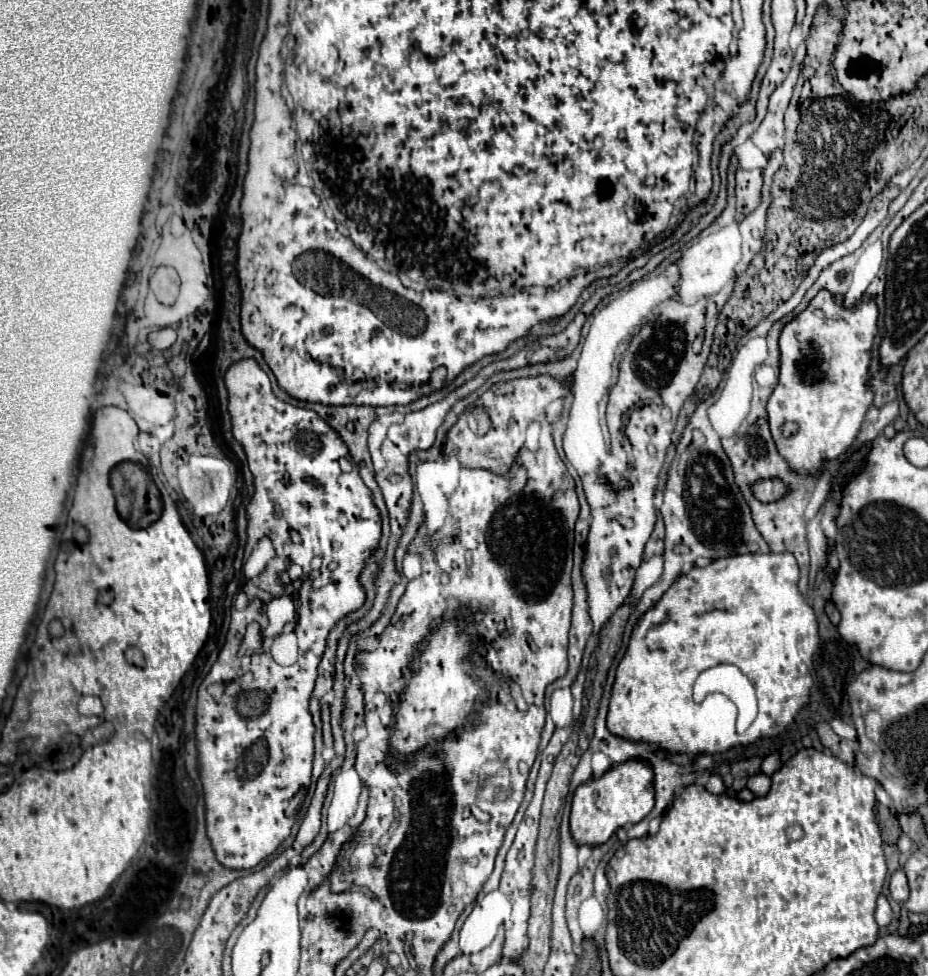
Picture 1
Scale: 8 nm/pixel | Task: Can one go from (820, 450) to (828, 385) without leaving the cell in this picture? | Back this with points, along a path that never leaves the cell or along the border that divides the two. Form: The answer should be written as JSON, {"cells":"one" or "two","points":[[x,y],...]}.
{"cells":"one","points":[[819,442],[821,405]]}

